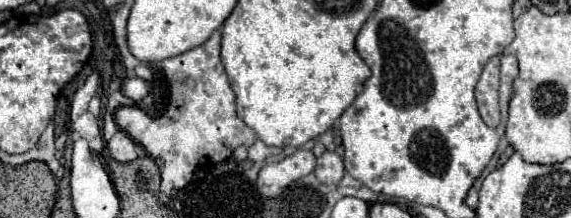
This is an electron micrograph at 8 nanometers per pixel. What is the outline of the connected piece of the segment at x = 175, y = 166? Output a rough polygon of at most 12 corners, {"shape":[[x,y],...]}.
{"shape":[[218,30],[162,60],[166,112],[116,124],[162,160],[162,194],[256,134],[236,114]]}

